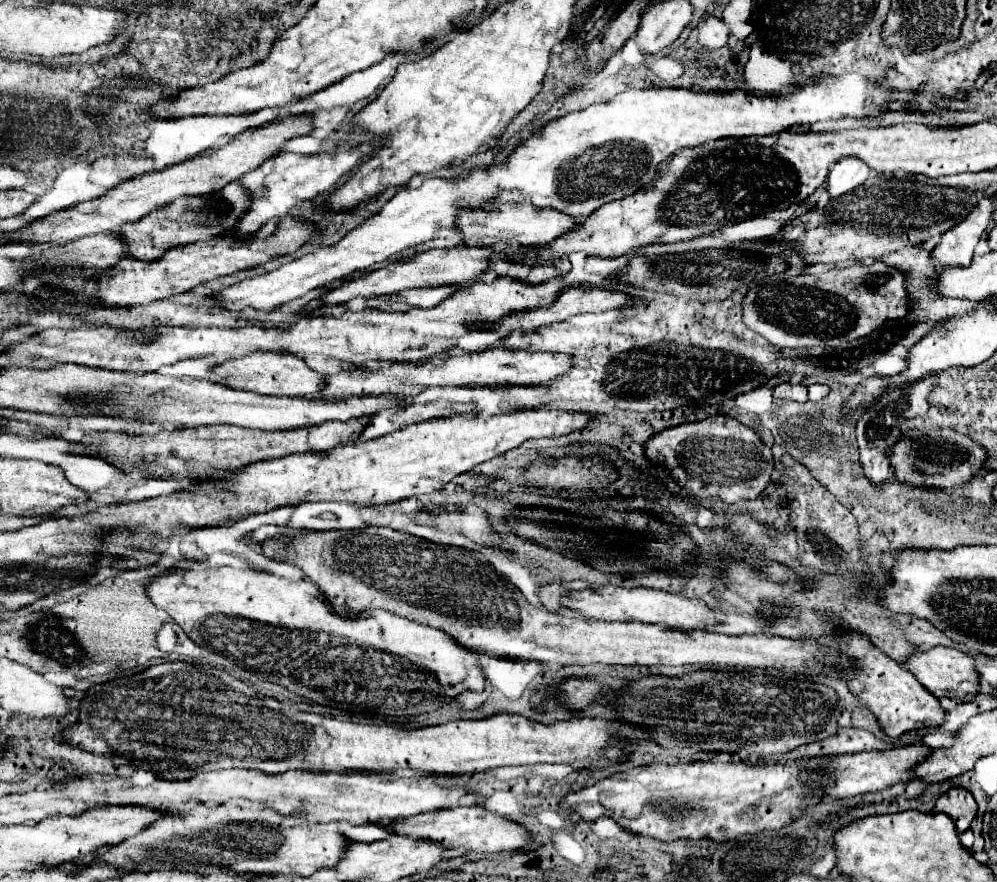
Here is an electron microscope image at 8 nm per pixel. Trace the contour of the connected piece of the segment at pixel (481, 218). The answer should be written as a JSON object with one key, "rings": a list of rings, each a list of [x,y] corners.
{"rings":[[[500,194],[492,204],[480,210],[462,210],[458,216],[458,228],[464,234],[466,244],[474,244],[482,236],[498,236],[502,240],[514,240],[524,246],[546,246],[566,230],[576,224],[574,218],[558,214],[554,210],[536,210],[528,198],[520,198],[518,194]]]}

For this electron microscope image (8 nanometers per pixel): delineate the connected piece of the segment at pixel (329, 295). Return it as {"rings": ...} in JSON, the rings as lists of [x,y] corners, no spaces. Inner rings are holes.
{"rings":[[[450,248],[450,250],[428,250],[422,254],[414,254],[408,260],[392,262],[388,268],[380,268],[376,272],[364,274],[354,280],[346,280],[340,288],[328,290],[322,298],[308,302],[308,306],[342,306],[354,298],[372,298],[372,296],[386,296],[386,294],[398,294],[400,290],[408,288],[430,288],[430,286],[444,286],[444,284],[456,284],[456,286],[470,286],[470,280],[478,276],[488,266],[492,250],[482,248]]]}

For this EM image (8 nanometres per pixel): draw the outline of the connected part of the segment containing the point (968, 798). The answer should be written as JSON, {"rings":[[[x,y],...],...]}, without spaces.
{"rings":[[[950,788],[948,792],[944,792],[938,798],[938,802],[934,806],[934,812],[942,812],[942,814],[950,816],[956,830],[964,832],[964,830],[970,828],[970,822],[974,820],[976,812],[978,812],[978,804],[968,790]]]}

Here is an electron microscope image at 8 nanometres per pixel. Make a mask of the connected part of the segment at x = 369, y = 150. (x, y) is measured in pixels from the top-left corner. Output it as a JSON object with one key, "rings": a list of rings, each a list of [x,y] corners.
{"rings":[[[364,142],[364,144],[358,144],[356,148],[352,148],[348,152],[336,152],[336,154],[314,154],[314,156],[294,154],[294,152],[276,154],[274,158],[266,160],[262,166],[258,166],[256,170],[252,170],[252,172],[248,172],[240,178],[240,184],[252,196],[252,204],[246,210],[246,214],[242,216],[240,226],[236,228],[234,236],[250,238],[266,222],[284,218],[296,202],[310,200],[316,194],[328,192],[332,188],[332,184],[336,184],[342,174],[350,172],[358,164],[358,160],[370,158],[372,154],[374,154],[374,144],[372,142]]]}

